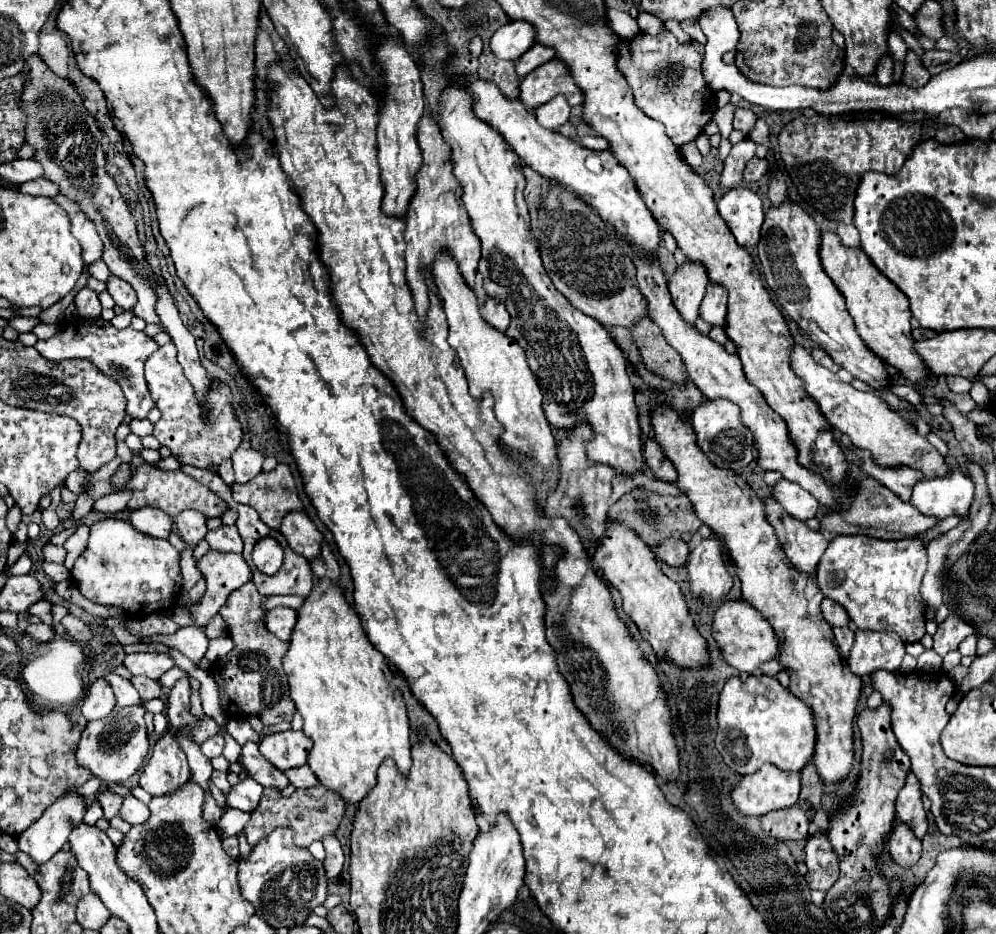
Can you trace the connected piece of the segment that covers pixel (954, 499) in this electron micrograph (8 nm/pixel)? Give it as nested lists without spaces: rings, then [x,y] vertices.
[[[955,470],[951,476],[921,480],[913,488],[911,504],[925,516],[947,518],[959,514],[967,518],[969,506],[973,500],[973,482],[961,470]]]

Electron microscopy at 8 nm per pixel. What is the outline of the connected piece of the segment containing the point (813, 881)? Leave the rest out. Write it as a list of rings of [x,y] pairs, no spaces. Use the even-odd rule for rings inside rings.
[[[811,836],[805,846],[805,864],[807,874],[805,880],[809,888],[815,890],[827,890],[839,876],[839,856],[833,850],[827,836]]]

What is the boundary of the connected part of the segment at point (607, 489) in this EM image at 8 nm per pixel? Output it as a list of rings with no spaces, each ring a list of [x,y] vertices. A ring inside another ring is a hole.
[[[583,424],[583,428],[577,428],[575,432],[569,432],[567,438],[561,438],[559,442],[559,466],[561,466],[561,480],[557,484],[557,490],[549,494],[547,504],[543,508],[543,516],[551,518],[565,518],[569,520],[571,528],[579,534],[587,554],[593,554],[597,544],[601,542],[605,528],[607,528],[607,512],[609,508],[627,492],[631,492],[637,486],[645,484],[643,474],[635,476],[619,476],[617,472],[611,472],[605,464],[589,462],[587,456],[583,456],[583,440],[591,434],[591,428]]]

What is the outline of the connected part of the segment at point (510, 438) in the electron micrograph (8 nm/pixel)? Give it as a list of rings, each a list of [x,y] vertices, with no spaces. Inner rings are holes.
[[[441,252],[437,256],[433,276],[439,288],[439,296],[443,300],[443,310],[449,318],[449,344],[457,352],[459,362],[465,370],[469,394],[481,400],[485,392],[491,392],[495,400],[495,416],[503,424],[503,434],[499,436],[499,442],[505,444],[511,452],[523,454],[531,462],[537,462],[543,470],[549,470],[557,464],[557,440],[543,414],[543,394],[539,390],[537,378],[527,366],[523,348],[503,332],[495,332],[495,328],[491,328],[481,318],[481,300],[465,284],[455,260],[447,252]]]

